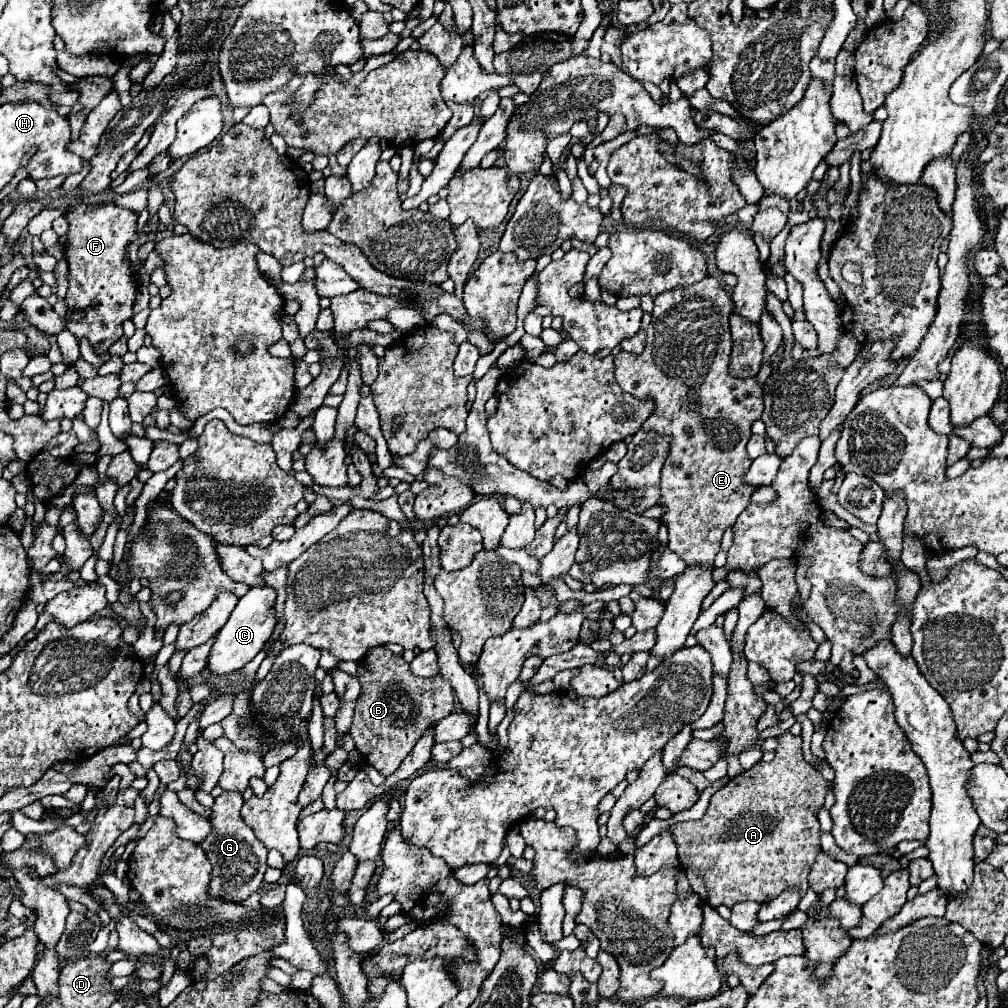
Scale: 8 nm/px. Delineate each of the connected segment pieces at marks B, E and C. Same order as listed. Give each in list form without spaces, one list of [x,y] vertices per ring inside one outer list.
[[[383,645],[373,647],[363,655],[363,659],[357,663],[357,679],[361,683],[361,693],[355,707],[351,737],[365,761],[373,765],[383,777],[389,777],[397,771],[399,763],[409,755],[411,747],[421,737],[421,731],[427,729],[427,723],[431,723],[423,721],[425,725],[419,729],[417,695],[421,695],[421,707],[425,707],[423,715],[433,715],[433,723],[437,723],[437,717],[443,719],[453,711],[454,690],[451,683],[445,681],[441,675],[429,679],[413,675],[403,657],[391,653]]]
[[[705,277],[701,283],[695,283],[693,287],[685,287],[681,291],[665,291],[665,295],[659,295],[655,299],[655,309],[653,309],[653,319],[651,325],[647,327],[647,347],[641,355],[629,355],[629,353],[617,353],[615,355],[615,379],[621,385],[621,389],[625,389],[627,393],[639,397],[639,399],[653,399],[655,401],[655,415],[651,415],[645,421],[643,431],[655,429],[655,431],[665,431],[667,435],[673,435],[673,447],[669,451],[669,459],[665,461],[663,473],[661,473],[661,507],[667,509],[667,513],[661,517],[661,521],[669,527],[669,549],[673,553],[677,553],[685,563],[709,563],[715,559],[717,551],[719,551],[719,543],[723,537],[723,531],[727,527],[733,527],[737,517],[741,515],[741,511],[749,505],[751,495],[757,491],[757,487],[749,485],[743,481],[743,475],[747,473],[751,459],[747,455],[747,441],[753,435],[751,433],[751,425],[761,419],[763,413],[763,393],[761,393],[761,385],[757,383],[757,379],[735,379],[729,373],[729,355],[731,355],[731,333],[729,333],[729,315],[733,311],[733,299],[731,293],[723,287],[721,281],[713,279],[713,277]]]
[[[253,587],[247,595],[243,595],[237,603],[237,607],[233,609],[233,615],[229,617],[229,621],[223,625],[223,629],[217,633],[217,641],[211,649],[209,655],[209,665],[207,669],[211,669],[217,675],[227,675],[233,673],[237,669],[241,669],[243,665],[247,665],[269,641],[273,629],[275,629],[275,597],[277,591],[271,587]]]

